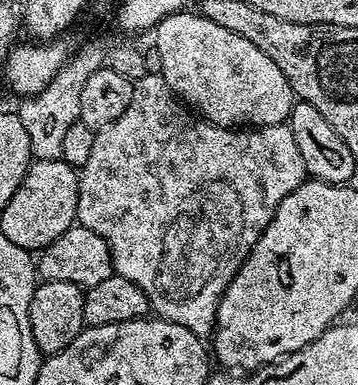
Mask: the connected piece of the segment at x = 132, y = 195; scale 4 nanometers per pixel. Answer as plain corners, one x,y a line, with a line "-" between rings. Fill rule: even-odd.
147,75
134,81
132,102
128,102
128,110
124,110
124,114
120,114
116,122
104,126
94,136
95,141
88,162
81,167
78,178
77,223
83,228
92,230
92,234
100,234
100,238
108,242
114,272
128,278
128,282
140,286
155,317
176,322
192,330
192,334
197,336
209,337
214,331
214,315
218,309
218,300
232,282
234,275
238,273
238,267
248,258
250,249
262,237
262,231
268,226
268,222
272,222
278,204
284,198
288,198
288,194
292,194
292,190
299,188
308,178
300,146
296,146
296,138
292,138
289,123
263,128
247,127
245,130
222,128
218,124
211,124
210,121
202,119
183,104
167,86
163,76

